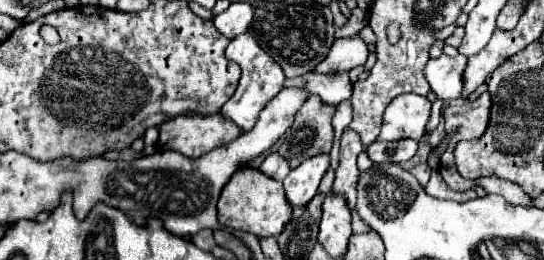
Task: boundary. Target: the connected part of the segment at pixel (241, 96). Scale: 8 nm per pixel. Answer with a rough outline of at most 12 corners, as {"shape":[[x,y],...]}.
{"shape":[[240,34],[226,58],[240,66],[220,114],[250,130],[282,90],[282,68]]}

